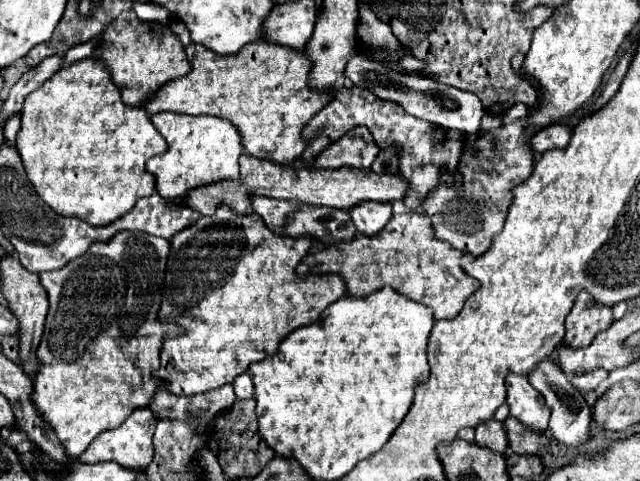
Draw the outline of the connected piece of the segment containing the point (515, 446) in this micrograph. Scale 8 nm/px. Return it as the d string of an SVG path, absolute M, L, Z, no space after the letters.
M508 417L504 421L504 429L506 429L506 435L508 435L508 447L514 453L520 453L520 455L544 455L546 453L548 435L528 431L514 417Z

